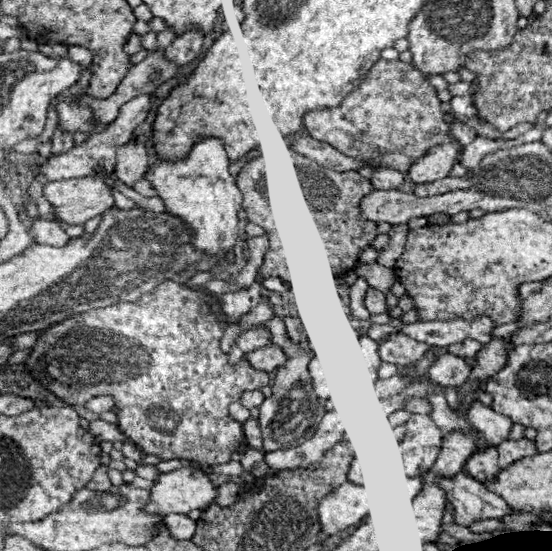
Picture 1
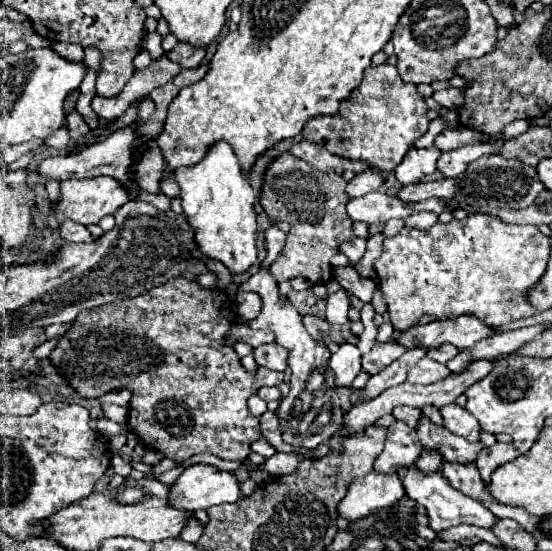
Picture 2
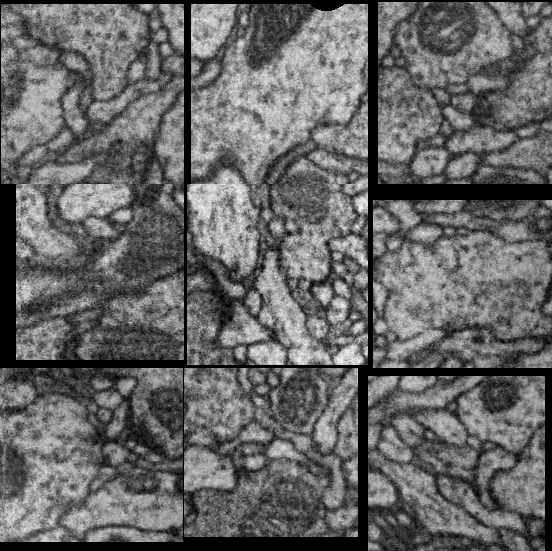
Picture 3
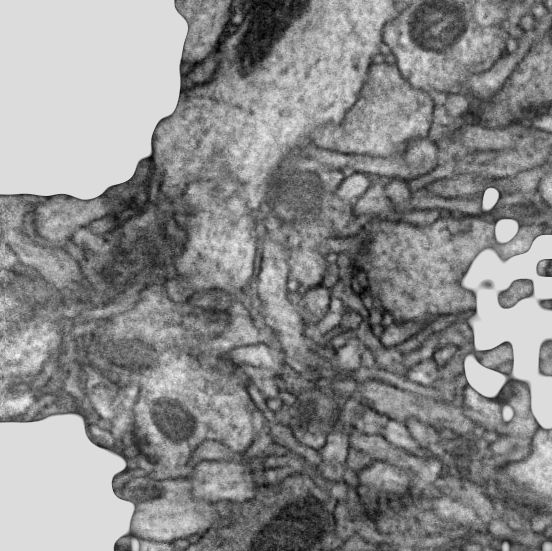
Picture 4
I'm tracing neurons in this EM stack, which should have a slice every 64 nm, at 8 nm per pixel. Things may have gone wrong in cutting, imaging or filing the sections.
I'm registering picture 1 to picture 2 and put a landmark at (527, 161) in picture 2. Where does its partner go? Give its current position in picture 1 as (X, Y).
(548, 156)

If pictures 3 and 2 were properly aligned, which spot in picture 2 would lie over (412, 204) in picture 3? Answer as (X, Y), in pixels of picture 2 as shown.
(408, 188)

